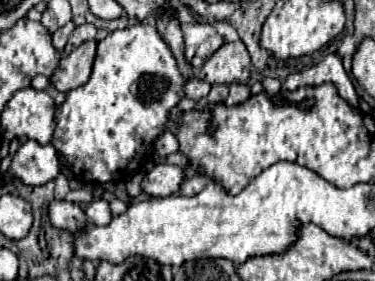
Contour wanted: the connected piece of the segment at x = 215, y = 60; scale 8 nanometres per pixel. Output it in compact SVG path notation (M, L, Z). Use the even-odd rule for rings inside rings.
M242 40L224 44L214 52L202 66L198 78L210 84L232 84L246 82L250 78L250 56Z

